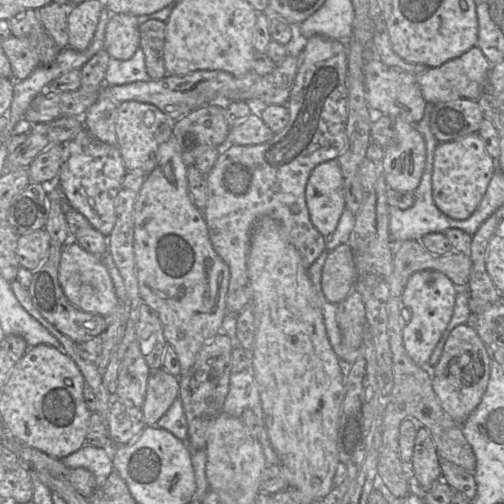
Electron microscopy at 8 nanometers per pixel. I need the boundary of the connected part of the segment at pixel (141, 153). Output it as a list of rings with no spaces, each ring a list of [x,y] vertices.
[[[135,100],[120,103],[116,117],[117,146],[127,171],[142,170],[146,174],[153,171],[159,147],[172,136],[174,124],[174,119],[153,104]]]

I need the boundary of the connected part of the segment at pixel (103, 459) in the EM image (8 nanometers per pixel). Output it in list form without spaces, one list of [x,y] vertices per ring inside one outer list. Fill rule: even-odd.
[[[84,445],[78,451],[61,459],[62,463],[71,469],[85,468],[97,481],[97,488],[104,485],[114,470],[110,453],[103,448]]]

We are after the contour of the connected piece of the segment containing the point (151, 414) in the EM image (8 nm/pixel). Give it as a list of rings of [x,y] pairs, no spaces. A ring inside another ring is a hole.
[[[162,367],[151,370],[141,408],[146,426],[157,424],[179,396],[179,390],[179,377],[171,375]]]

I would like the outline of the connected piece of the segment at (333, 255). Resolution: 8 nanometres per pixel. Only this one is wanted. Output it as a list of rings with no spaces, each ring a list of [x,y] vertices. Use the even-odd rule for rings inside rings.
[[[349,244],[330,250],[322,268],[321,288],[326,299],[338,304],[355,290],[357,270]]]

